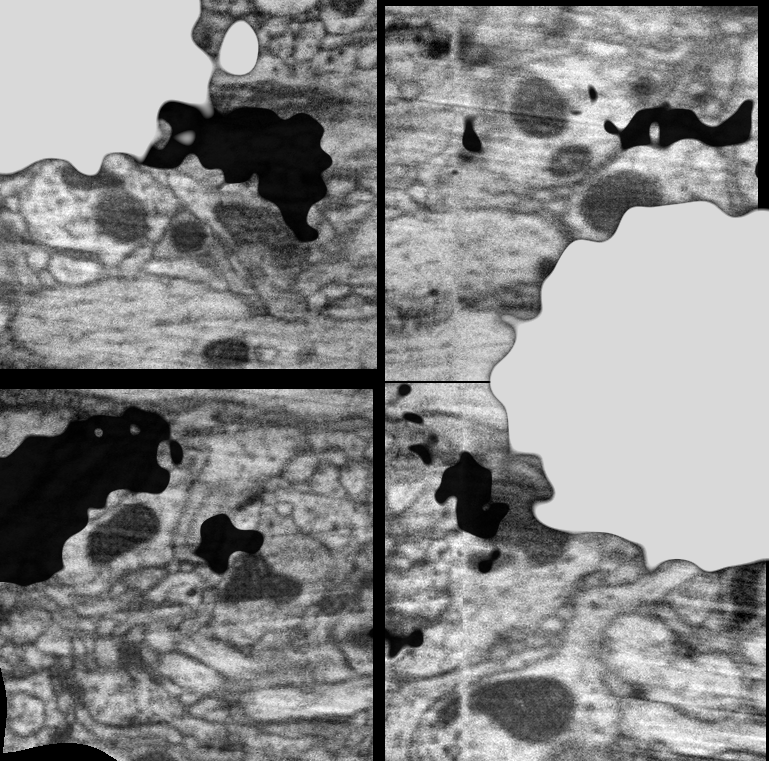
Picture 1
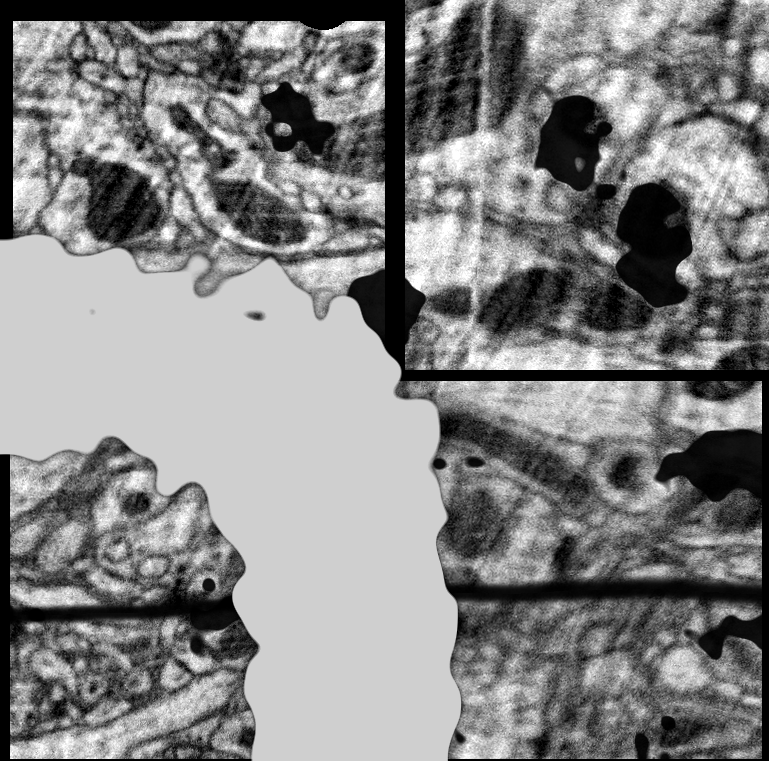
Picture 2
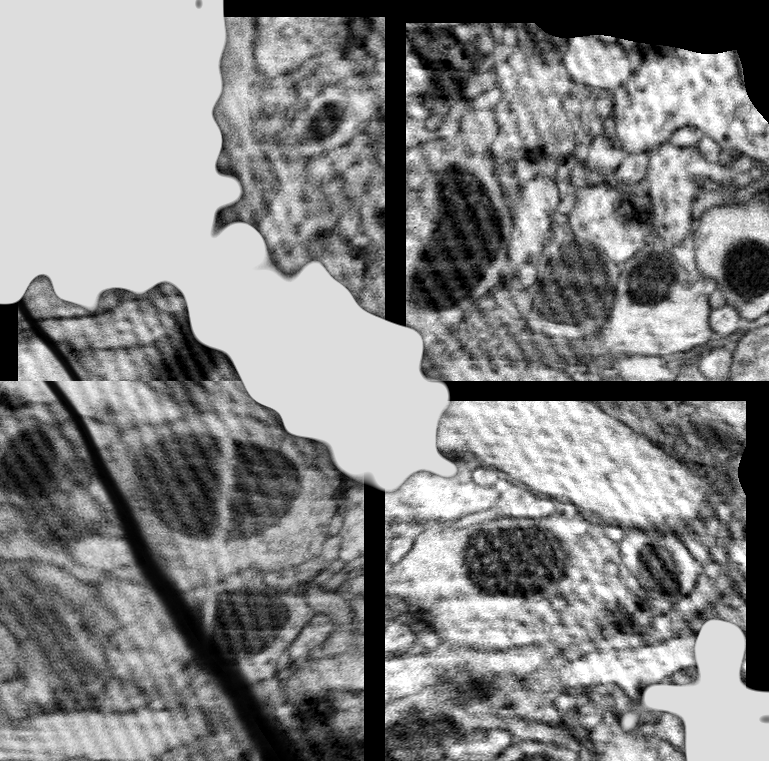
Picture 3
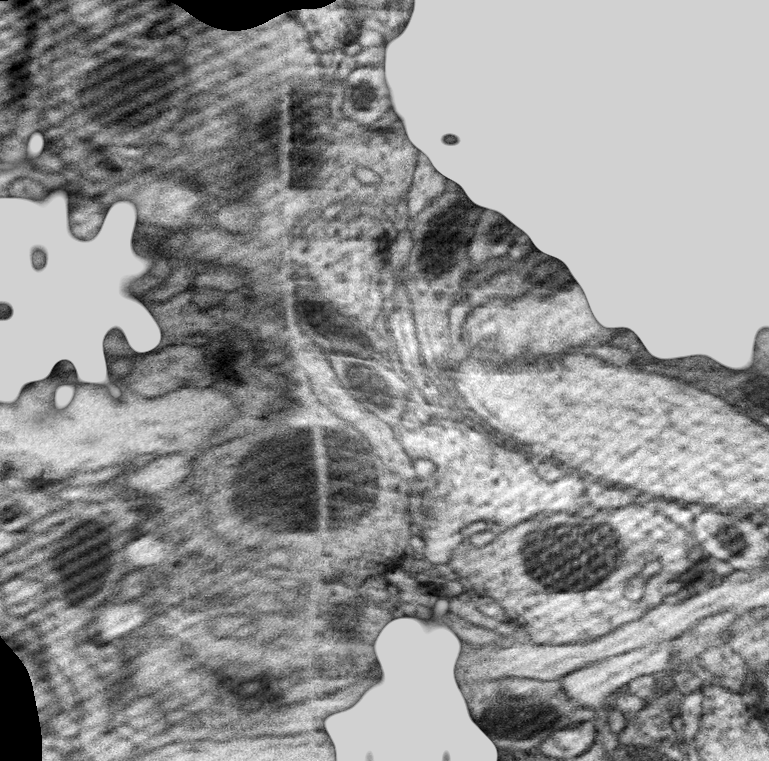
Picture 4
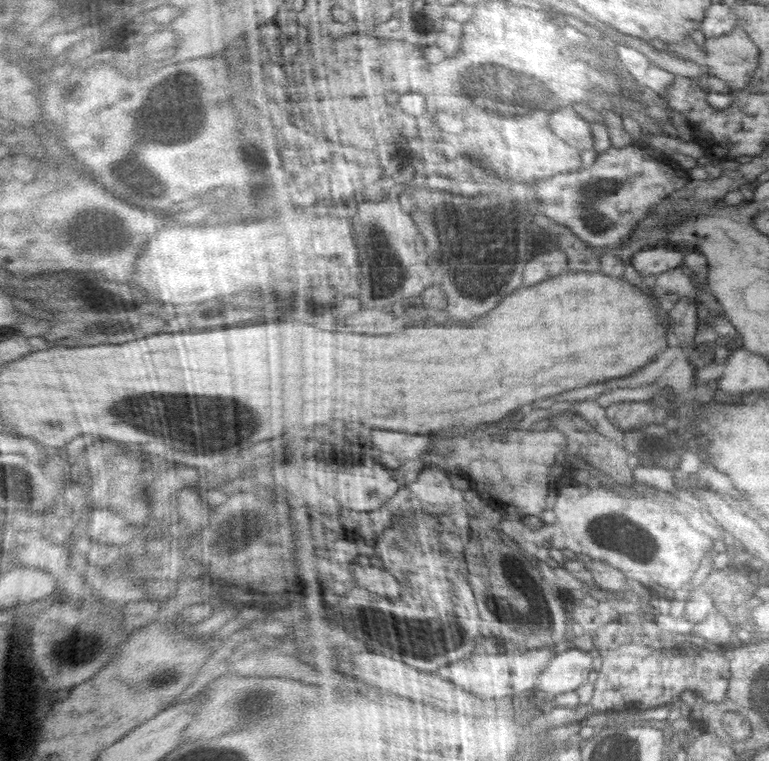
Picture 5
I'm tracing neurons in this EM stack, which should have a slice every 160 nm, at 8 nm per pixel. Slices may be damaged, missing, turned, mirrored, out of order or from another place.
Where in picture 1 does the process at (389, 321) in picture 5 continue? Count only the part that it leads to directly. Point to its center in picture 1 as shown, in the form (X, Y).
(352, 307)

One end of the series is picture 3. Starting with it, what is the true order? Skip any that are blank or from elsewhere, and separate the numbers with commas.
3, 4, 2, 1, 5

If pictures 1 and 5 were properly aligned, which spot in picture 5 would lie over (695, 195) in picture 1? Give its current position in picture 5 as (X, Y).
(16, 230)

